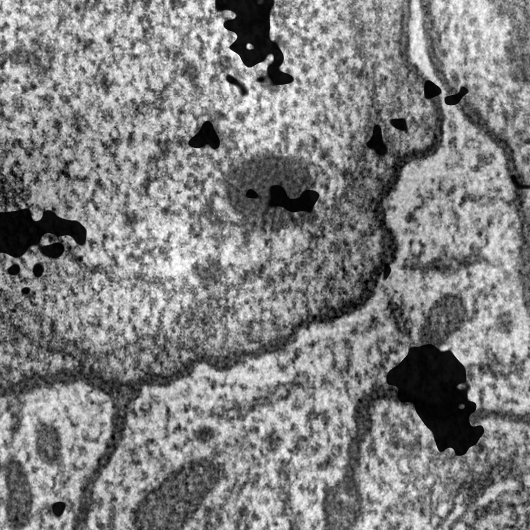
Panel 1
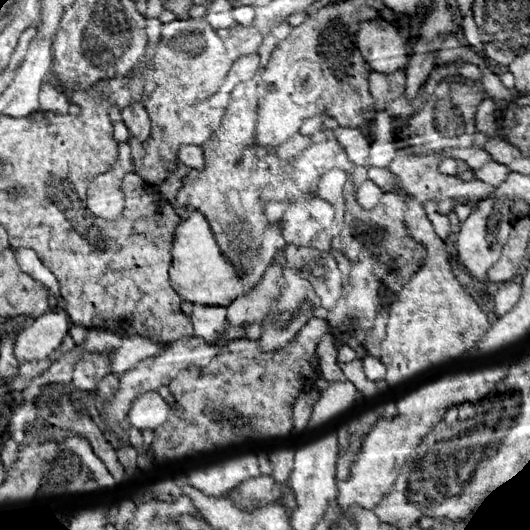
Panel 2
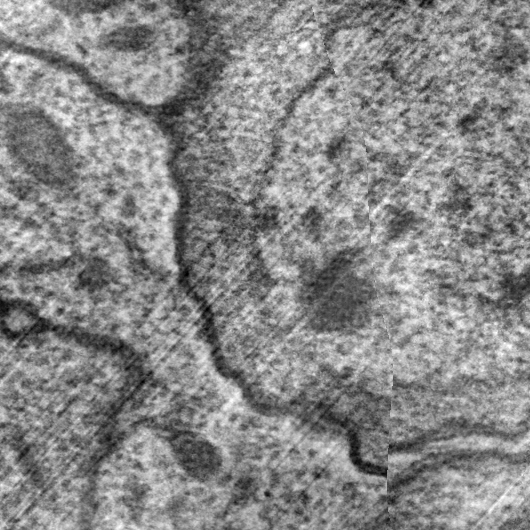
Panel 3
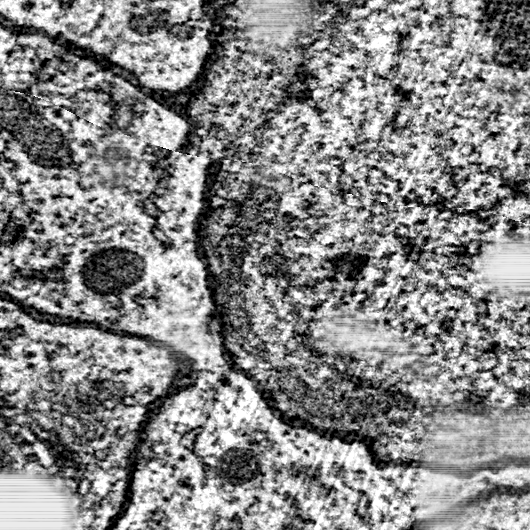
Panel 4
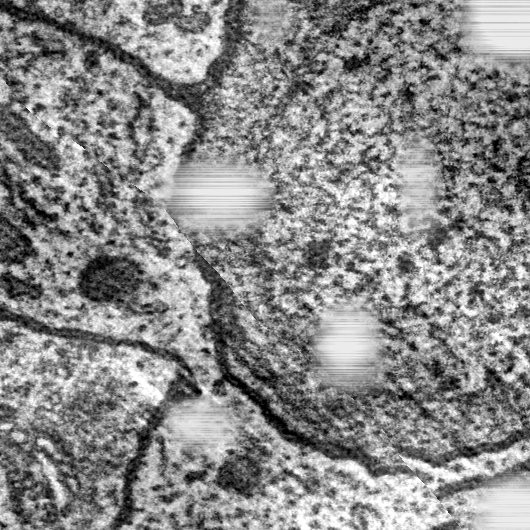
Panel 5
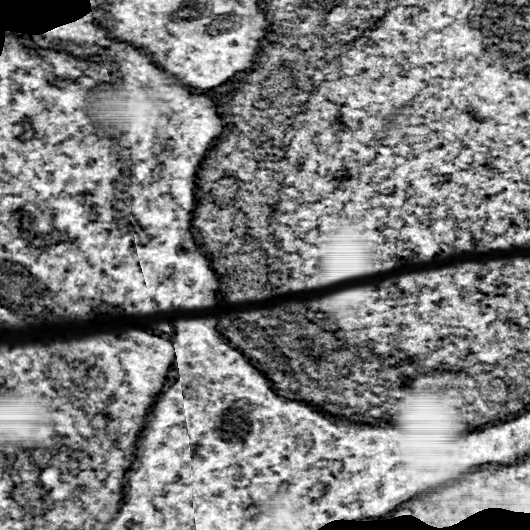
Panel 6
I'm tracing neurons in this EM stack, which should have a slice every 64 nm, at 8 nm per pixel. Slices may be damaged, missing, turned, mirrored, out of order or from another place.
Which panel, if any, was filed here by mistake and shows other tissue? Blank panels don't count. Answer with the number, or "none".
2

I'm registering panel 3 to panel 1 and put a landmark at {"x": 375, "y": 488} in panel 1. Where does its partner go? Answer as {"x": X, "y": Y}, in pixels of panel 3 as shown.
{"x": 30, "y": 353}

